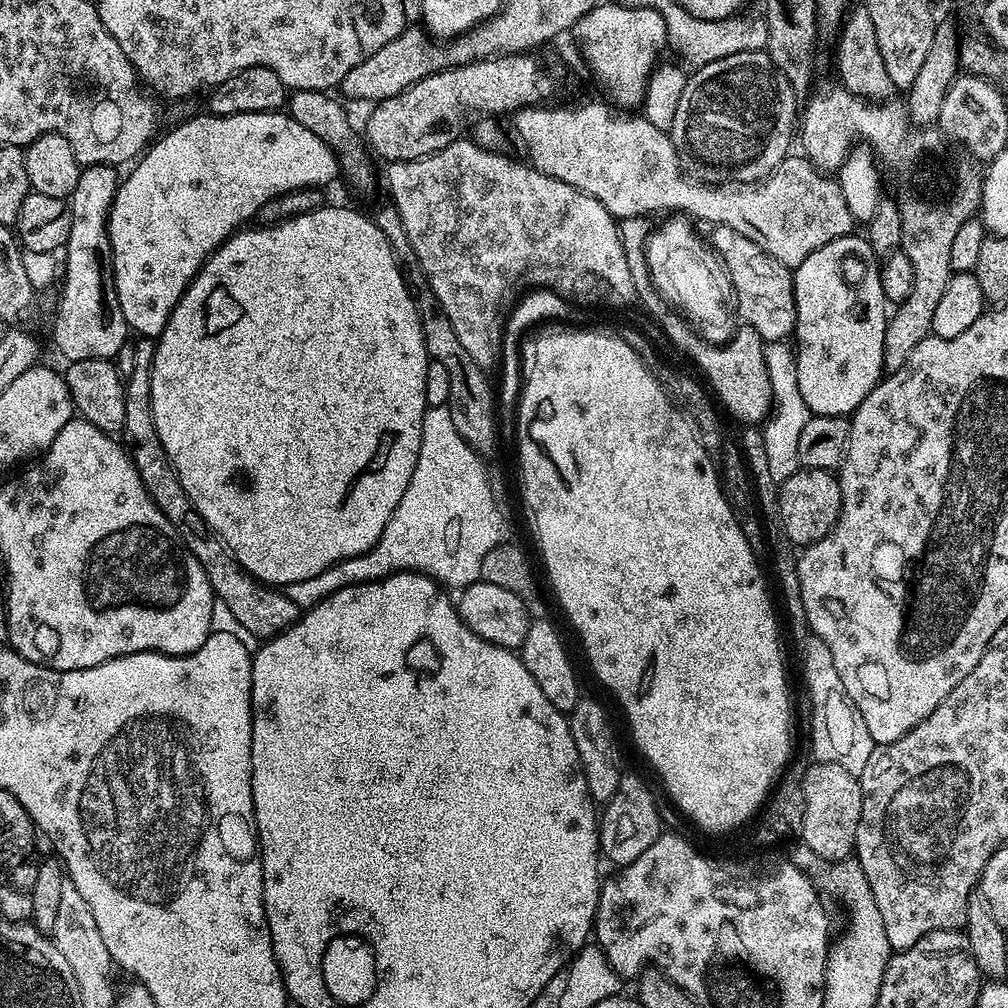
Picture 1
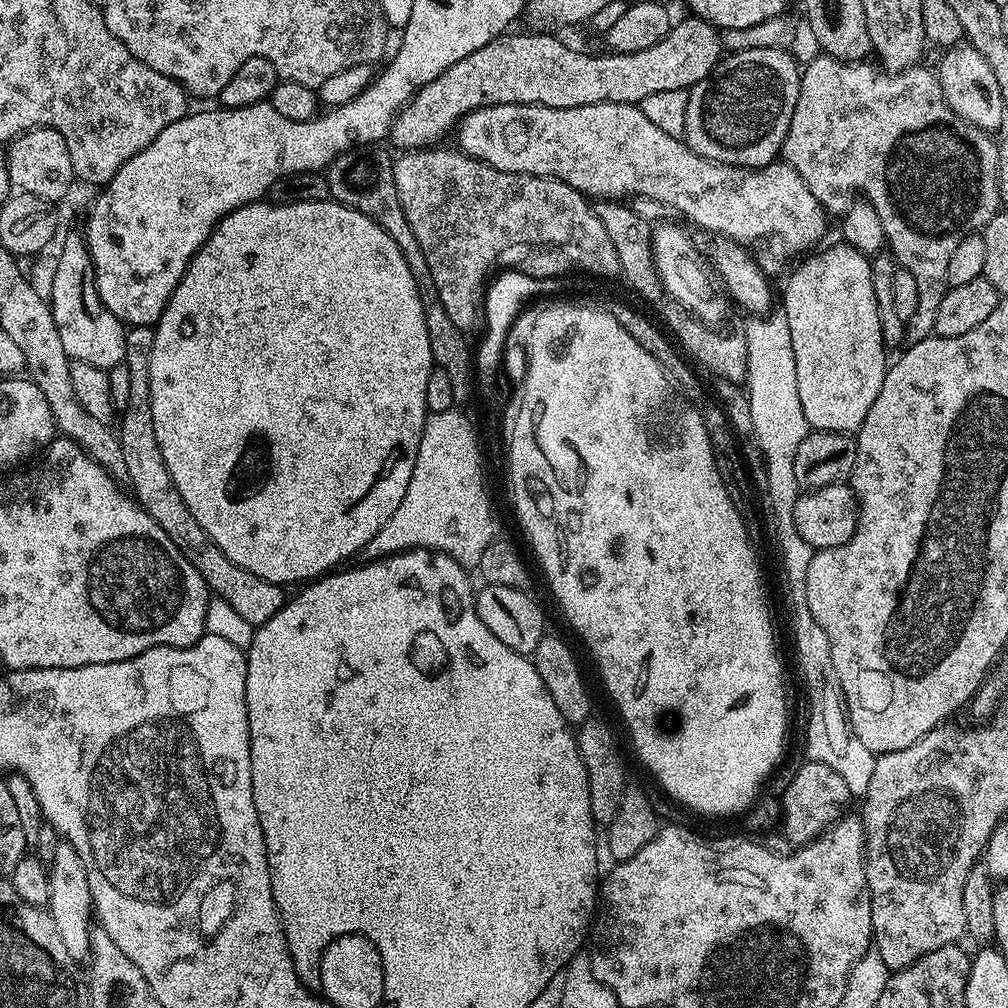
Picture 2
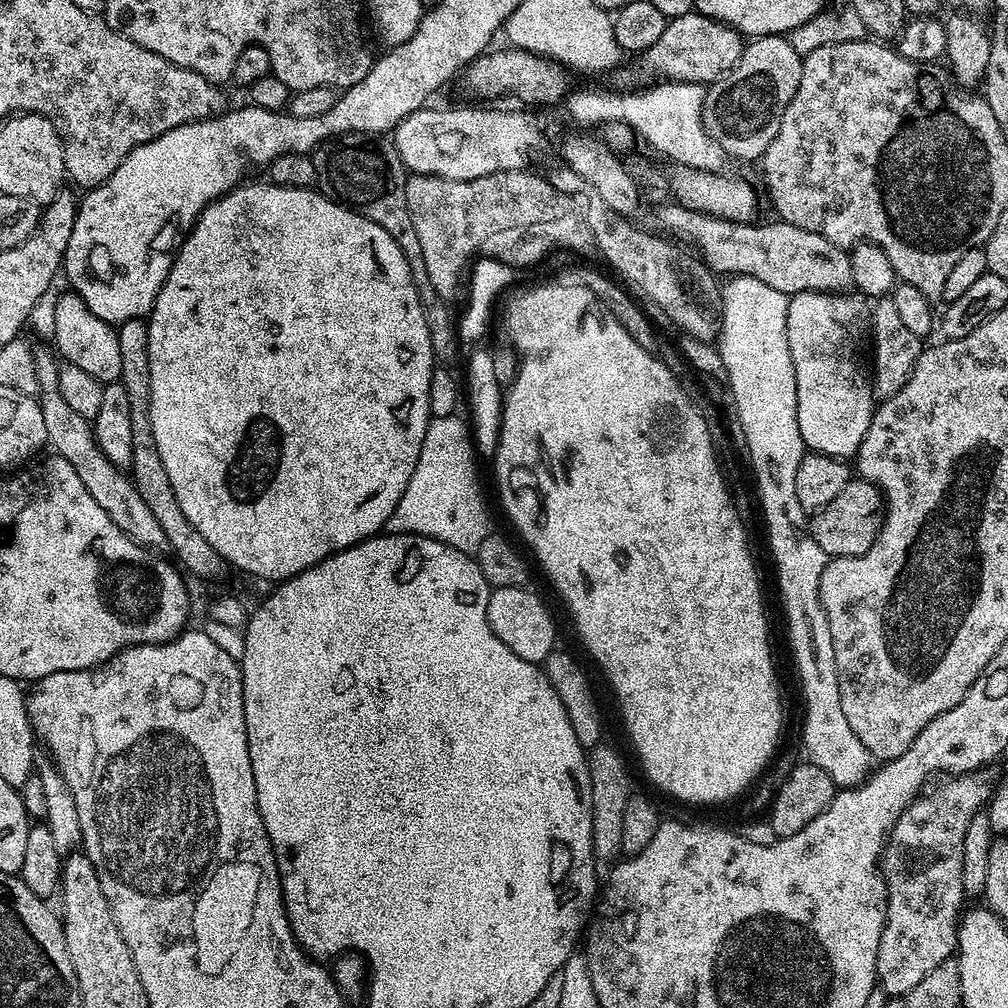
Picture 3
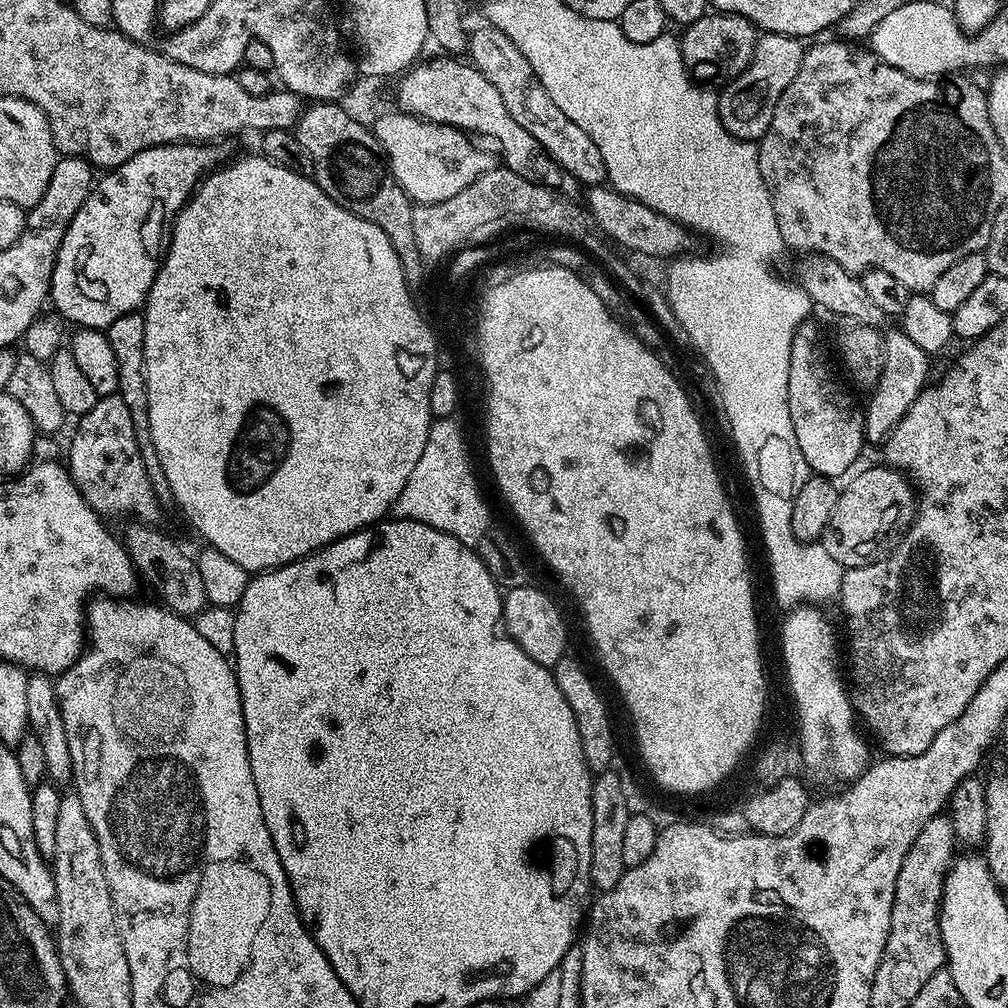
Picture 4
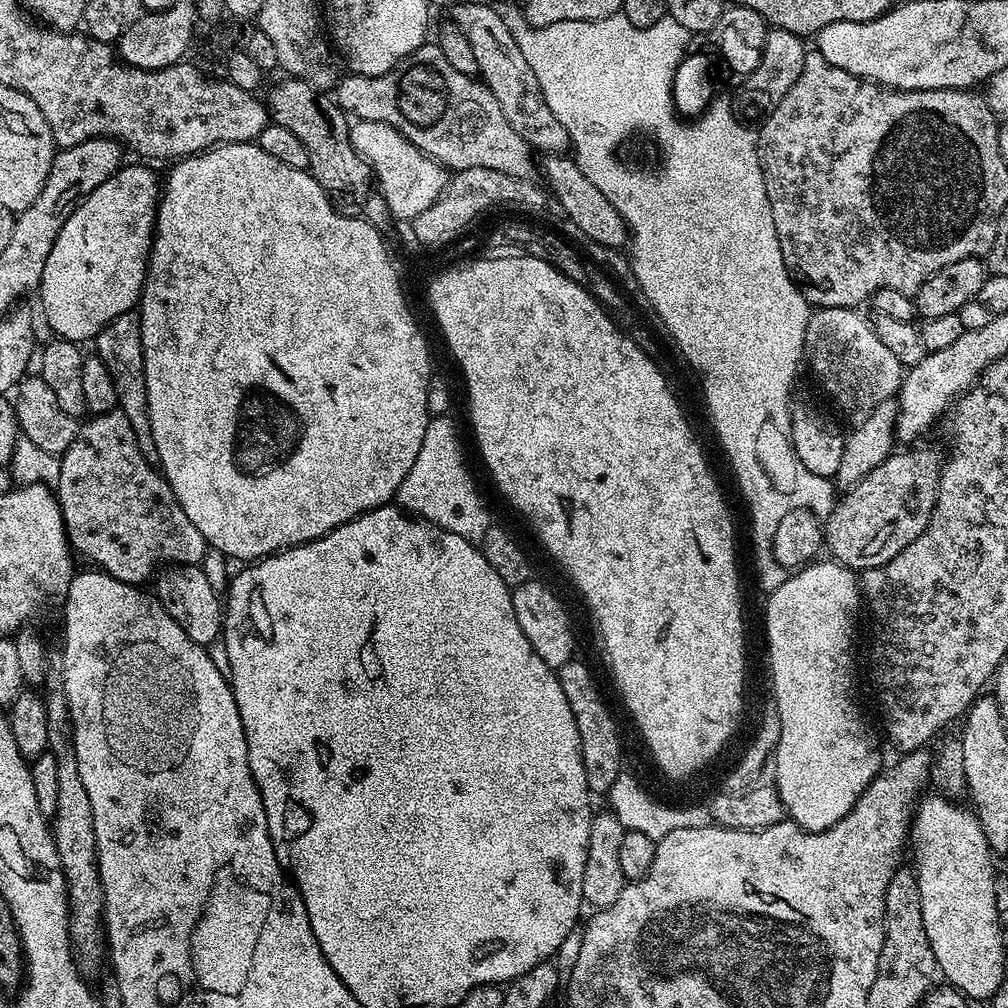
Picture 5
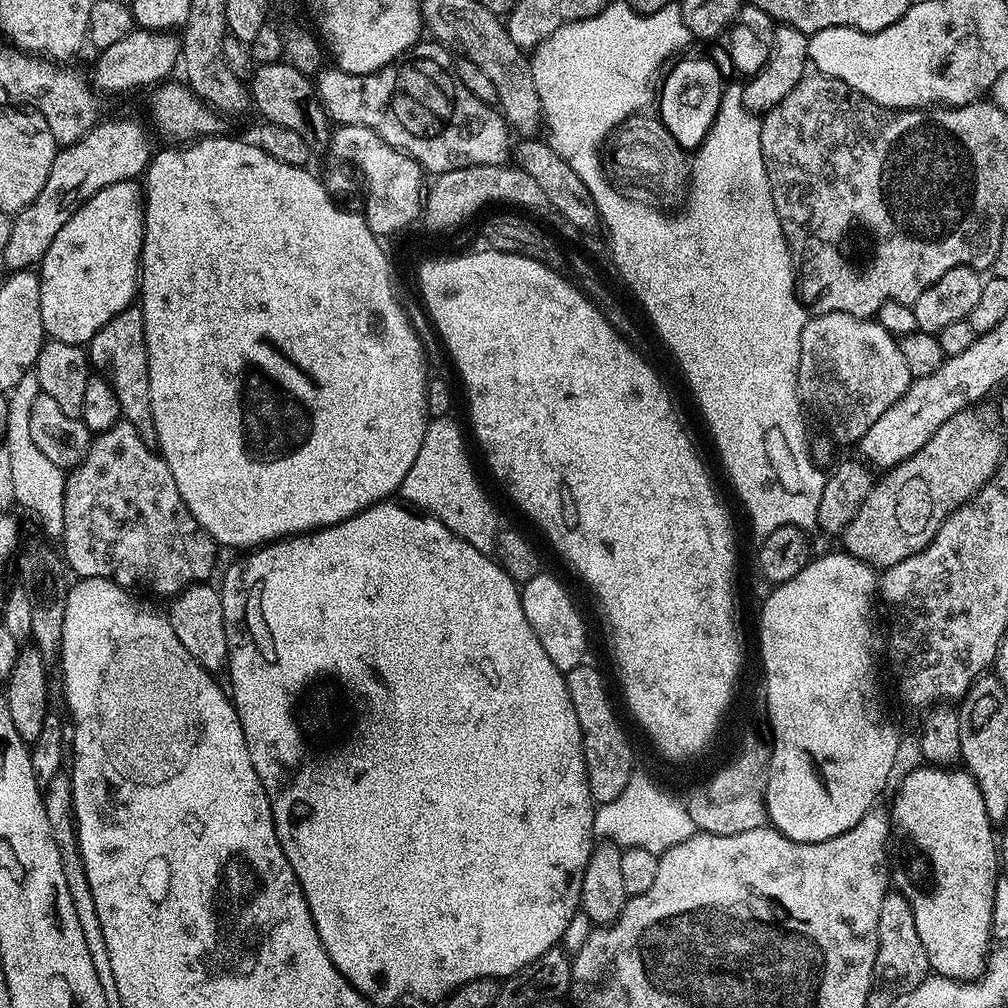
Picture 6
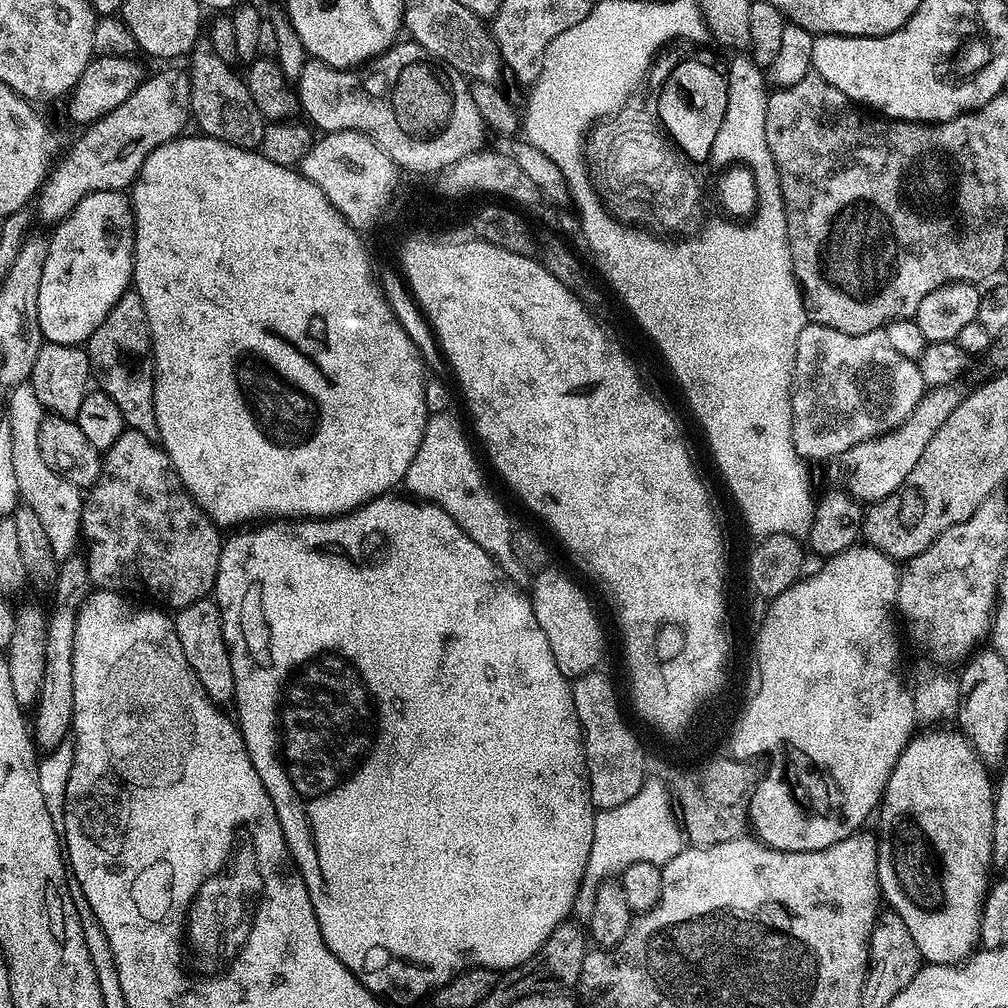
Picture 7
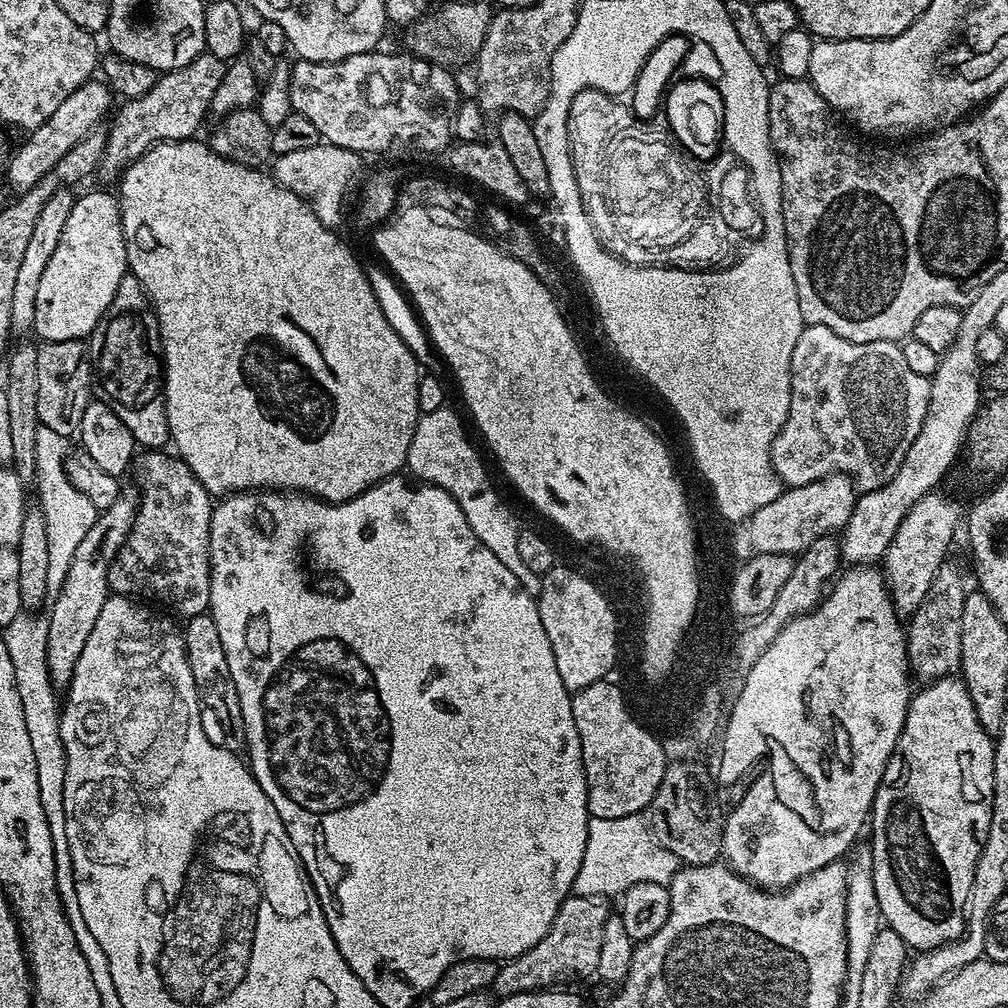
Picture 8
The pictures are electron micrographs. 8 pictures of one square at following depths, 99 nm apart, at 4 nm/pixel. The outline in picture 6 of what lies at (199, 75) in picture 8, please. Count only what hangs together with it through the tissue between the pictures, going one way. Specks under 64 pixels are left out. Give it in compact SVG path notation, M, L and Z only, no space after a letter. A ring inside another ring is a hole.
M104 120L92 125L78 142L61 147L50 166L50 178L46 186L38 190L38 198L30 202L21 212L15 213L10 230L10 242L2 260L12 270L28 270L39 265L44 259L50 242L70 222L70 218L98 190L123 180L136 180L147 169L150 163L148 136L136 120Z

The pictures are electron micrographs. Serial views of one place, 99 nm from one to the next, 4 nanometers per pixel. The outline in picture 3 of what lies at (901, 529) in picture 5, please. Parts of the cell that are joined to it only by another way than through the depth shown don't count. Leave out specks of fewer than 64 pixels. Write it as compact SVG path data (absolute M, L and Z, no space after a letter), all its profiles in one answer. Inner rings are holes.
M853 478L826 507L821 508L810 520L810 531L814 542L822 546L828 557L857 556L866 554L884 525L884 495L869 480Z

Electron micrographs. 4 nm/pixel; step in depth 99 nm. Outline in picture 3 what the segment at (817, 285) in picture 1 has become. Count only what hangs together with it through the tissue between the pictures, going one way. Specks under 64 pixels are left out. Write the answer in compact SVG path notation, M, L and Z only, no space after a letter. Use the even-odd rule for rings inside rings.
M847 291L843 292L800 292L797 296L791 297L788 301L788 313L786 314L786 342L790 350L790 358L794 362L794 378L796 379L796 393L798 394L798 430L802 434L802 442L808 452L817 452L827 456L839 456L841 458L855 457L856 452L862 446L866 438L866 430L872 421L874 411L874 388L869 377L860 369L860 360L856 355L860 352L860 339L866 336L866 304L859 295L848 296Z

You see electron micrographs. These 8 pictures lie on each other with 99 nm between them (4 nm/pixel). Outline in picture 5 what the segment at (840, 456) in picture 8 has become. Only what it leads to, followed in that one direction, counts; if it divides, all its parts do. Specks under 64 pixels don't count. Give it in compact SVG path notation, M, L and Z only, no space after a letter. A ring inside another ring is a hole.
M816 308L808 317L808 325L806 326L806 338L804 339L804 351L806 353L806 364L812 367L812 372L816 375L818 383L824 387L824 392L841 408L844 412L860 412L859 414L867 414L872 412L882 402L893 399L899 393L900 381L904 378L905 369L898 362L898 358L894 358L894 354L890 354L885 344L879 340L878 334L872 329L872 321L866 315L863 316L863 311L854 308Z

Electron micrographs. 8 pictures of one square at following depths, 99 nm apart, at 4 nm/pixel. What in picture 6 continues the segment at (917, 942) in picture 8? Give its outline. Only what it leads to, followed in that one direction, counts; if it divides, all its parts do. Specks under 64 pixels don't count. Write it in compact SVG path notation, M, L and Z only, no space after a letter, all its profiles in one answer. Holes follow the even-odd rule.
M924 766L928 768L916 768L904 776L896 797L892 800L892 812L890 811L890 832L900 845L896 852L900 856L908 856L900 865L893 867L890 872L894 881L895 891L906 897L914 910L914 926L918 928L918 938L922 938L922 946L926 946L928 955L928 967L935 975L945 976L951 980L974 980L984 973L986 957L989 955L988 943L993 943L991 934L991 910L994 905L996 881L998 879L998 836L992 828L994 821L986 814L986 802L982 802L982 794L974 782L974 778L966 770L959 770L952 766Z

